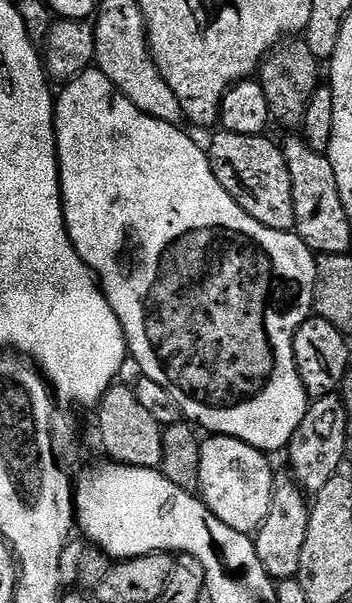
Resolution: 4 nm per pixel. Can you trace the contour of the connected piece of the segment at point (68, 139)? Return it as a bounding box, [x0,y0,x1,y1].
[54,69,317,453]

